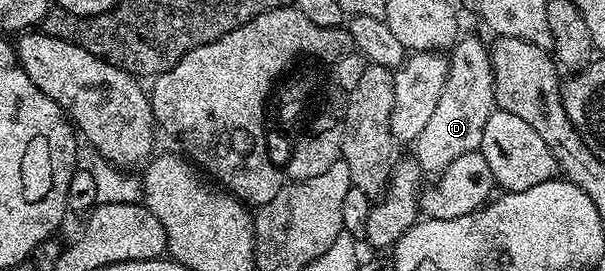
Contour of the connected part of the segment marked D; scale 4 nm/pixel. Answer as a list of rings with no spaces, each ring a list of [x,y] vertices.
[[[460,36],[449,53],[445,91],[441,91],[433,116],[413,142],[413,156],[420,170],[424,174],[438,175],[453,163],[453,159],[457,159],[457,155],[476,152],[485,131],[485,119],[489,119],[496,108],[495,68],[488,42]]]

